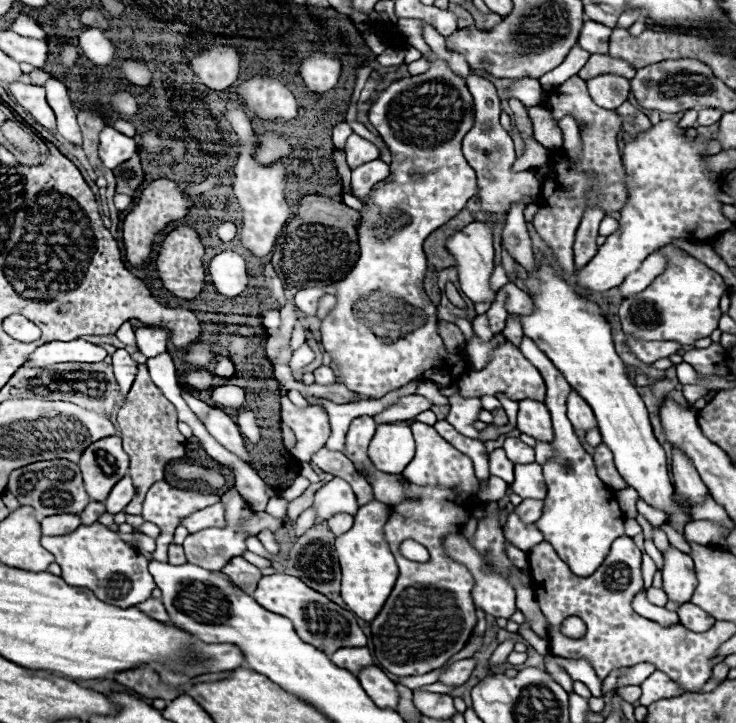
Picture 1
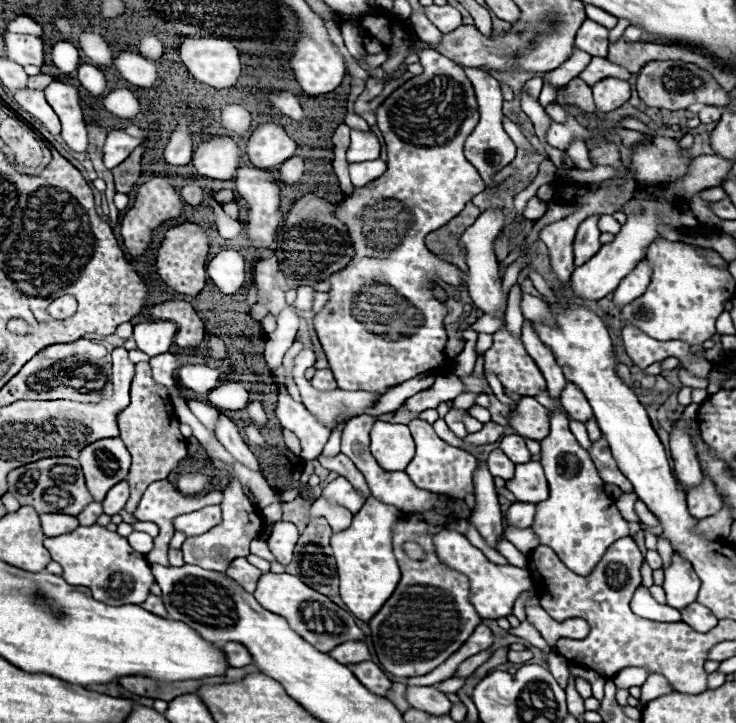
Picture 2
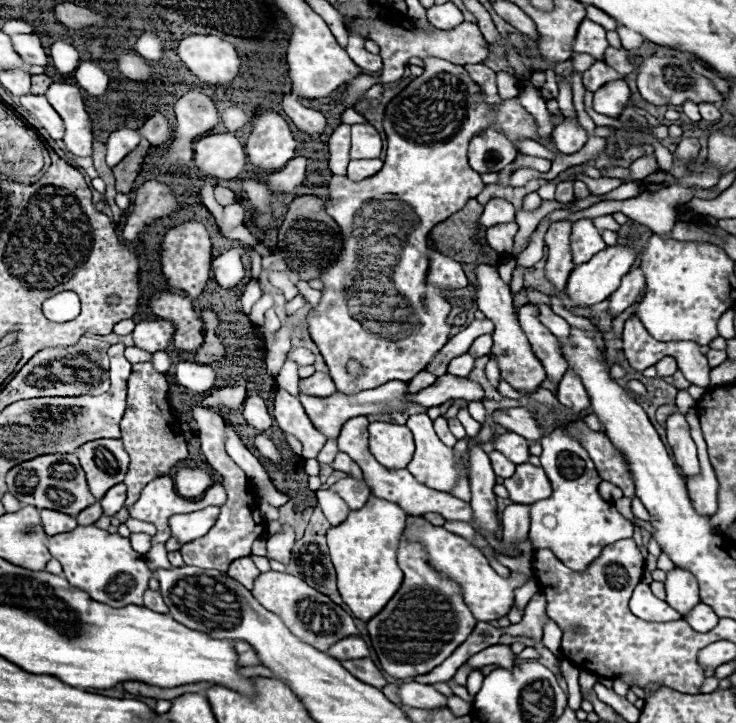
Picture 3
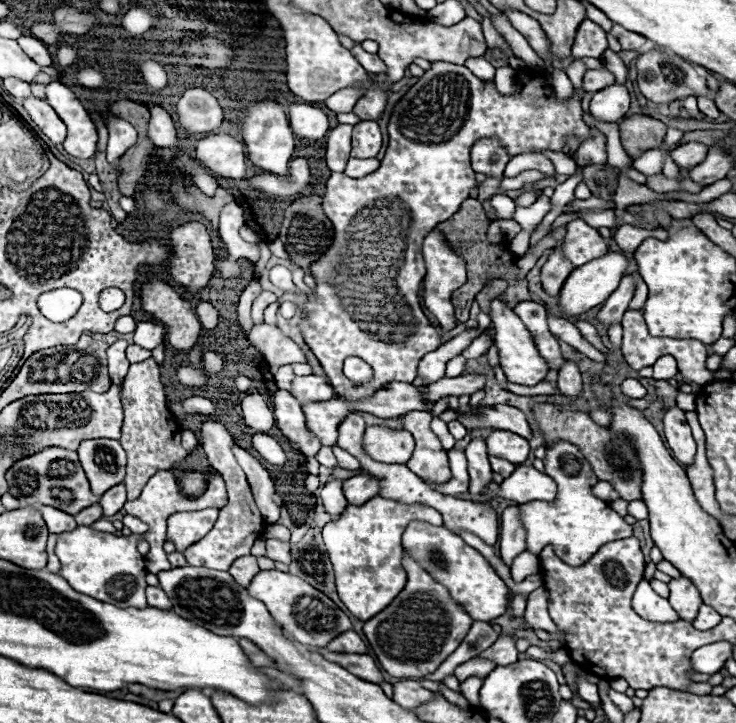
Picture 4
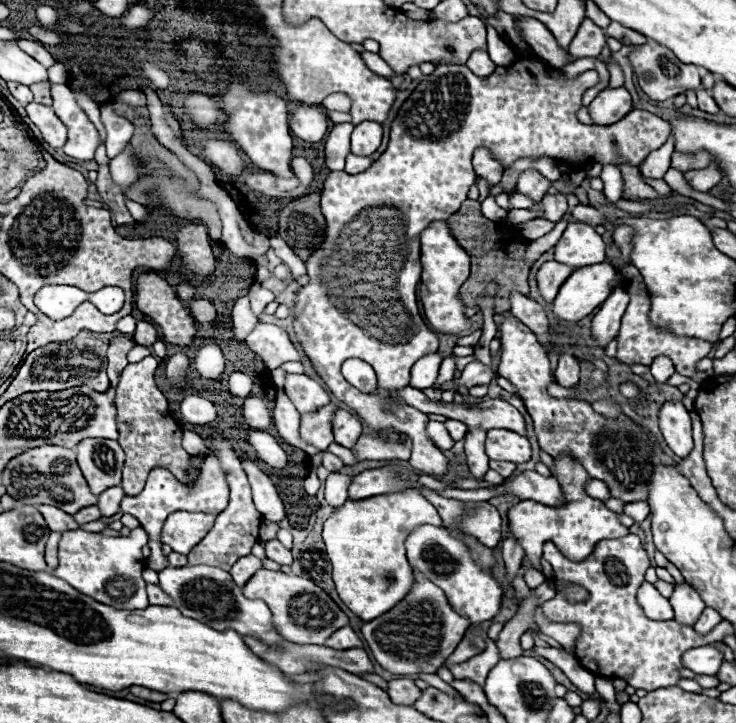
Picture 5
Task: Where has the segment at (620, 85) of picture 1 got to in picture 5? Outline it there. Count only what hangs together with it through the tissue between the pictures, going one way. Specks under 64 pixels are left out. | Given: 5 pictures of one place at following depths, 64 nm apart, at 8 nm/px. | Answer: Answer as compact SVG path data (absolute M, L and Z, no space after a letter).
M606 88L588 106L592 122L600 126L608 126L622 120L630 110L632 110L632 100L626 88Z

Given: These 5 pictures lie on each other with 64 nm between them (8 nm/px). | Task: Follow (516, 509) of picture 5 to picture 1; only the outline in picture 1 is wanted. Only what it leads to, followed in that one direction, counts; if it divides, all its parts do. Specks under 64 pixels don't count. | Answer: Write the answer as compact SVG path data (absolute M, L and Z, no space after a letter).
M522 338L520 342L522 354L540 370L546 380L546 406L552 416L554 440L550 442L554 448L554 456L544 464L544 478L548 484L548 496L544 498L542 518L538 518L536 526L542 532L544 540L554 546L558 556L570 566L576 576L590 576L600 562L606 558L610 544L624 534L624 516L618 508L616 496L610 486L606 486L598 476L592 462L592 456L582 448L578 436L570 420L566 418L566 396L572 390L566 378L562 378L560 370L534 346L532 338Z

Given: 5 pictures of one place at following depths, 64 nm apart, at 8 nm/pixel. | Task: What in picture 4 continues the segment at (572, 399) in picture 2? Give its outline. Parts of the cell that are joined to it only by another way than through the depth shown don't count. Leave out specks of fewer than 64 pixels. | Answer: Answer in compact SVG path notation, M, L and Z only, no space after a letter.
M566 360L562 364L562 368L558 370L558 388L564 396L572 396L576 398L582 390L582 378L580 378L580 370L578 364L574 360Z

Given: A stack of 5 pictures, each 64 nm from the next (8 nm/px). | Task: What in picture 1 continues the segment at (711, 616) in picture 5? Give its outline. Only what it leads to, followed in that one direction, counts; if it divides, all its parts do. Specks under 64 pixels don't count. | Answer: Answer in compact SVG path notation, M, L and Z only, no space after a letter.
M692 602L680 606L678 616L680 616L680 624L692 632L704 632L704 630L712 628L716 622L714 618L710 618L710 614L706 614L702 608L694 606Z

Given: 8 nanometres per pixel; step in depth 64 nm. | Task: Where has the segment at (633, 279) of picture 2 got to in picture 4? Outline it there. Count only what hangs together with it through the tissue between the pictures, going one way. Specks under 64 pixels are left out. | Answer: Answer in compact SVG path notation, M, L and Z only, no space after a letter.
M624 276L620 280L620 286L606 300L606 304L602 304L602 310L598 312L598 322L604 328L610 328L612 324L618 324L622 320L632 296L634 296L634 288L636 288L634 280L630 276Z

